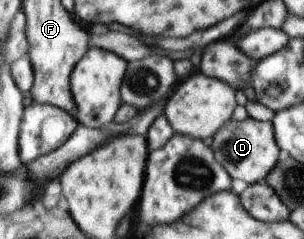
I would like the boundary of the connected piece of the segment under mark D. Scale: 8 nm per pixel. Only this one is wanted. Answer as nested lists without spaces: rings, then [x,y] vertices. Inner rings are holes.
[[[252,118],[235,122],[230,119],[222,124],[212,136],[210,147],[216,153],[216,159],[229,172],[232,179],[242,179],[248,186],[264,179],[269,169],[282,155],[273,135],[273,124],[269,121],[261,122]]]

